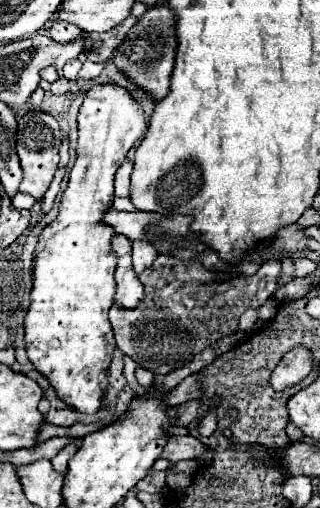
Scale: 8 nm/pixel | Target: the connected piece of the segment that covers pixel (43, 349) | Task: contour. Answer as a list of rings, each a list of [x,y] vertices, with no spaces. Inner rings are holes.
[[[116,83],[94,85],[86,91],[84,103],[78,113],[78,145],[76,145],[76,163],[70,171],[68,187],[60,201],[58,217],[42,231],[36,245],[36,263],[34,263],[34,287],[32,303],[24,319],[26,329],[26,351],[34,367],[48,377],[56,387],[58,397],[64,399],[70,407],[82,413],[96,413],[104,387],[108,383],[106,369],[116,347],[112,327],[108,321],[108,311],[114,303],[114,271],[116,271],[116,253],[112,251],[114,231],[104,225],[104,215],[112,207],[114,199],[114,173],[120,163],[126,159],[126,153],[136,145],[136,141],[146,133],[146,117],[142,105],[132,93]]]

